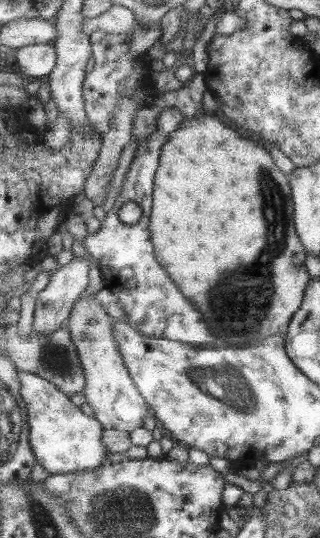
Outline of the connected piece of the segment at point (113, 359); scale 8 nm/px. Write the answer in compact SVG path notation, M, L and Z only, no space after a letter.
M94 294L83 296L72 309L67 325L71 328L74 344L87 372L87 385L83 390L86 403L93 409L104 430L132 432L144 427L146 417L152 416L149 403L134 382L121 353L115 335L117 319L106 312Z

